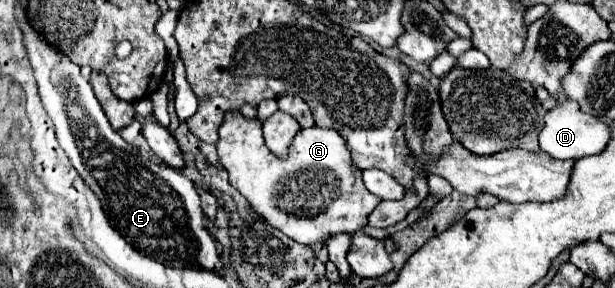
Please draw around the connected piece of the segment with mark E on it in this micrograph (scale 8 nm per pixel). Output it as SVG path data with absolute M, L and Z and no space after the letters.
M16 17L18 27L24 37L24 47L28 53L28 59L32 63L38 87L40 87L40 97L44 103L46 113L54 121L56 135L60 141L60 147L66 151L68 159L72 161L74 169L80 173L80 177L92 187L92 191L98 195L102 209L110 221L110 225L142 255L164 263L168 267L196 267L196 269L210 269L210 271L222 271L222 259L220 253L216 251L216 241L208 233L204 225L204 213L200 209L200 197L194 189L194 183L186 179L178 169L172 169L168 165L156 165L148 161L140 151L132 145L128 145L118 131L112 129L108 117L104 115L98 99L94 97L92 85L82 77L80 67L64 53L58 49L52 49L32 25L28 25L28 17Z

